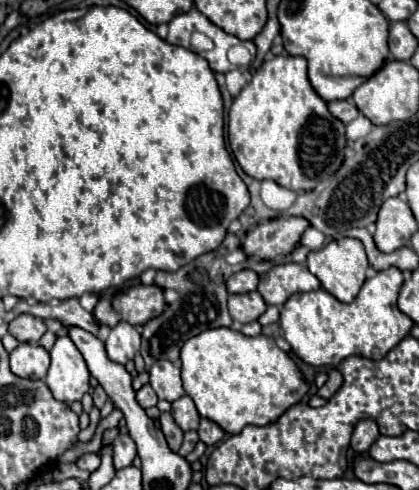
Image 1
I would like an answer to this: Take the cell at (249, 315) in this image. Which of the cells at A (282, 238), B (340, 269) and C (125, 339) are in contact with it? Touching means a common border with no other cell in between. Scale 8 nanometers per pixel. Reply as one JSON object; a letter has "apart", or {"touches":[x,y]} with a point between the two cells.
{"A":"apart","B":"apart","C":"apart"}

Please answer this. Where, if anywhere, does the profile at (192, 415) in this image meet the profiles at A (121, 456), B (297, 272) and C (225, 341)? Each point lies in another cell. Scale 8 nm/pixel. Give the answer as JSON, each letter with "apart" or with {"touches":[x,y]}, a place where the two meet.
{"A":"apart","B":"apart","C":{"touches":[194,403]}}

